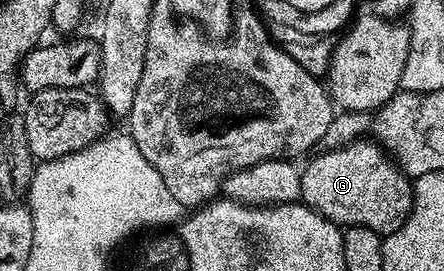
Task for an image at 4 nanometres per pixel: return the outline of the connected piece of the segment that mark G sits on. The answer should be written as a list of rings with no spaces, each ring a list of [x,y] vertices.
[[[361,139],[345,149],[319,152],[312,159],[300,171],[300,201],[313,211],[341,227],[370,227],[370,231],[381,235],[398,231],[406,223],[412,210],[413,182],[375,140]]]

